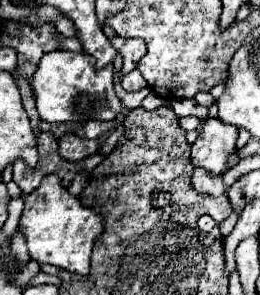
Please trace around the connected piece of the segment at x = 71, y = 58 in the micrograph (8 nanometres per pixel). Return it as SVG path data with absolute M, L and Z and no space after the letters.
M55 50L39 60L39 68L31 80L37 112L47 122L87 122L87 120L115 120L123 104L113 92L113 68L95 70L95 58L85 52Z

